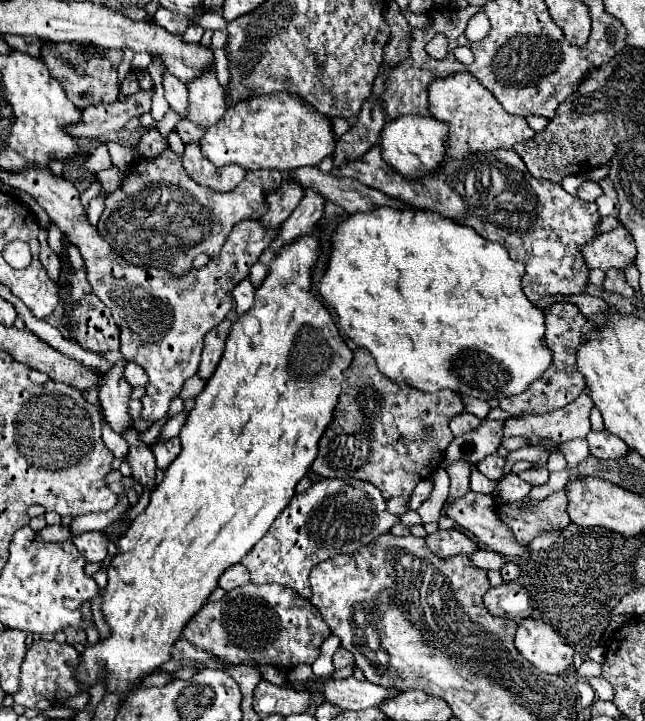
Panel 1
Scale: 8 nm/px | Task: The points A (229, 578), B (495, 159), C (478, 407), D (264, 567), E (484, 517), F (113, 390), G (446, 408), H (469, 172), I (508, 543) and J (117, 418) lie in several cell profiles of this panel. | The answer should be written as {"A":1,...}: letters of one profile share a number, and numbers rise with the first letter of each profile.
{"A":1,"B":2,"C":3,"D":4,"E":5,"F":6,"G":7,"H":2,"I":5,"J":6}

